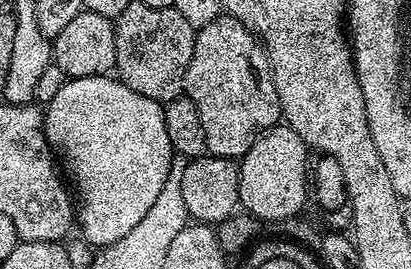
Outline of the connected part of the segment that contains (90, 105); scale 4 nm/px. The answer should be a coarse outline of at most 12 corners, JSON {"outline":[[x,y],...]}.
{"outline":[[66,79],[43,129],[96,249],[171,169],[163,105]]}

